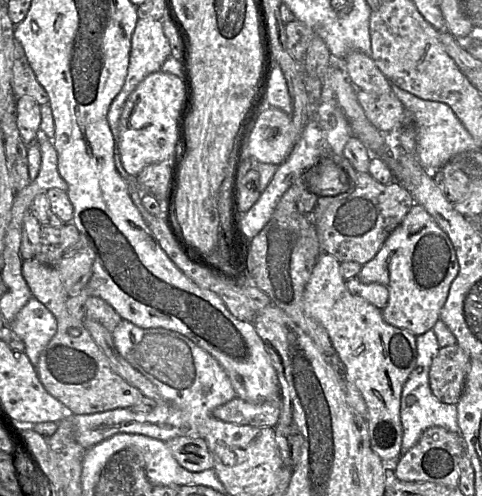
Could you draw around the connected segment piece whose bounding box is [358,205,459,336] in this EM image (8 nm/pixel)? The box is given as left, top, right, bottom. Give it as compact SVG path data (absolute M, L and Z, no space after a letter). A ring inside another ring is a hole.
M413 205L401 224L388 236L376 256L362 265L358 276L364 282L379 283L387 288L389 298L387 305L382 309L384 320L418 336L432 330L440 320L440 311L458 272L459 263L448 235L422 206Z

